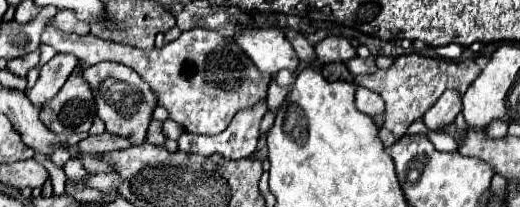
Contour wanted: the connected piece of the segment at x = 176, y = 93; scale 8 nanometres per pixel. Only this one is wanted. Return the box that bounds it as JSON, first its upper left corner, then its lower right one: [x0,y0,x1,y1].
[41,26,271,136]

